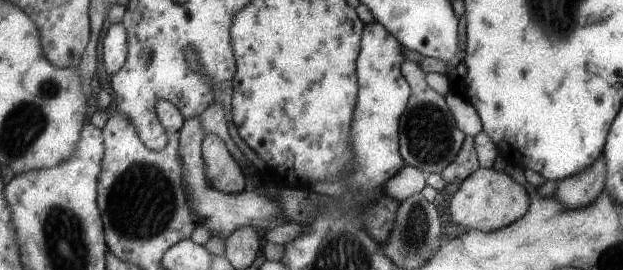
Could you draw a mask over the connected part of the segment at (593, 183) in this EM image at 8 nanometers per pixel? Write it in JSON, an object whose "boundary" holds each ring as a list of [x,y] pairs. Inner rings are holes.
{"boundary":[[[598,158],[590,170],[579,171],[578,175],[570,176],[558,182],[558,187],[553,195],[556,200],[560,200],[566,208],[584,208],[592,204],[604,188],[606,166],[604,158]]]}

